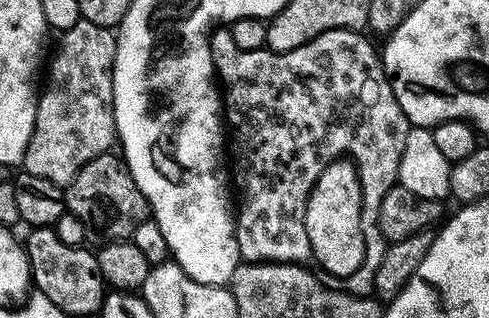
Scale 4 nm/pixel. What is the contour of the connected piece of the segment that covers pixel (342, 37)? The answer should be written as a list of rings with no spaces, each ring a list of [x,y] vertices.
[[[217,29],[210,34],[209,37],[209,50],[211,52],[211,67],[215,72],[216,78],[219,80],[220,86],[224,88],[223,91],[223,115],[227,120],[228,130],[231,132],[231,159],[233,155],[233,159],[237,162],[237,175],[235,171],[235,187],[237,183],[237,187],[241,190],[241,207],[239,203],[239,210],[235,215],[235,222],[237,224],[237,248],[239,249],[239,253],[241,254],[242,260],[246,263],[300,263],[302,265],[308,264],[311,259],[310,245],[308,241],[307,229],[305,228],[305,210],[308,207],[308,199],[309,195],[313,191],[313,187],[316,185],[316,182],[319,181],[320,175],[323,173],[325,169],[327,169],[329,163],[333,163],[337,160],[340,160],[342,157],[348,157],[353,166],[357,168],[357,179],[361,183],[362,187],[362,235],[363,241],[366,242],[366,255],[363,257],[363,263],[360,265],[359,269],[355,270],[355,273],[351,273],[350,276],[347,276],[343,279],[343,287],[344,290],[350,291],[353,295],[367,295],[372,296],[374,294],[373,282],[375,281],[375,275],[379,273],[379,265],[383,262],[383,253],[385,252],[385,248],[387,246],[387,240],[383,237],[383,233],[379,229],[379,205],[383,205],[383,197],[387,197],[387,193],[392,187],[398,186],[397,182],[397,174],[399,173],[399,161],[403,157],[403,148],[407,146],[407,133],[409,132],[409,128],[411,126],[409,118],[405,116],[403,113],[403,109],[399,105],[399,101],[393,96],[393,85],[388,75],[385,74],[385,67],[381,63],[381,57],[378,51],[378,48],[375,46],[372,47],[371,44],[368,43],[367,40],[364,39],[364,34],[361,31],[348,31],[347,29],[335,29],[334,31],[328,31],[327,33],[323,33],[319,37],[315,37],[310,41],[307,45],[299,45],[299,49],[291,49],[290,51],[284,53],[278,53],[276,51],[271,51],[268,49],[262,49],[260,51],[241,51],[235,45],[235,41],[231,41],[231,33],[227,29]]]

